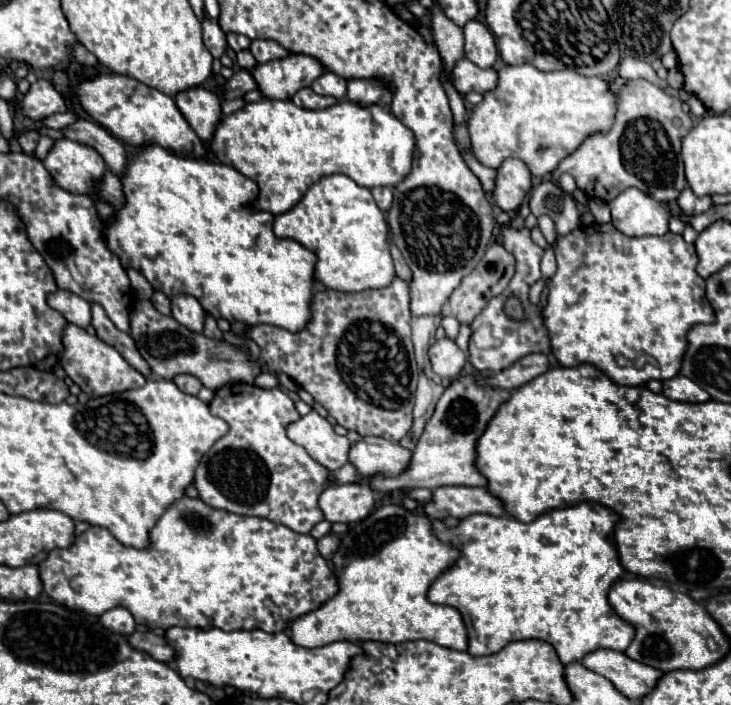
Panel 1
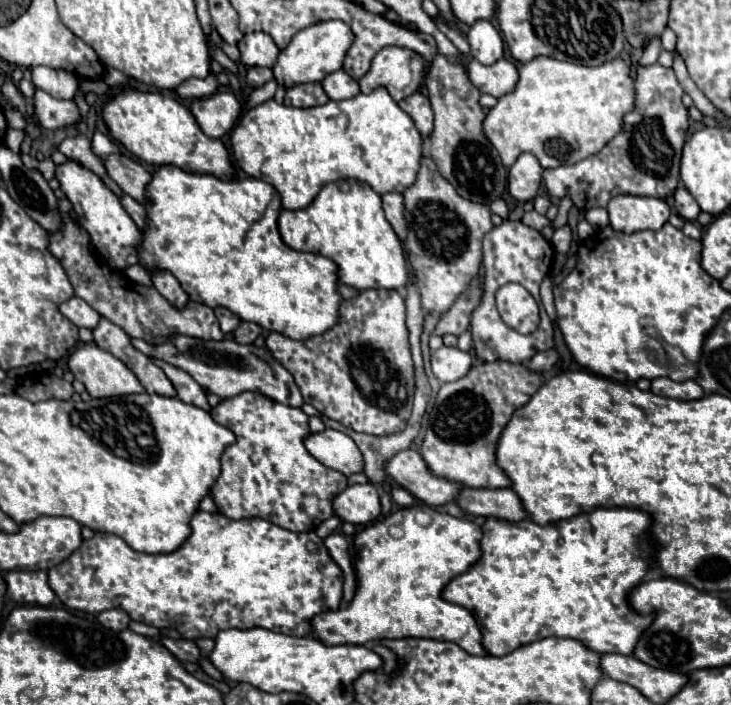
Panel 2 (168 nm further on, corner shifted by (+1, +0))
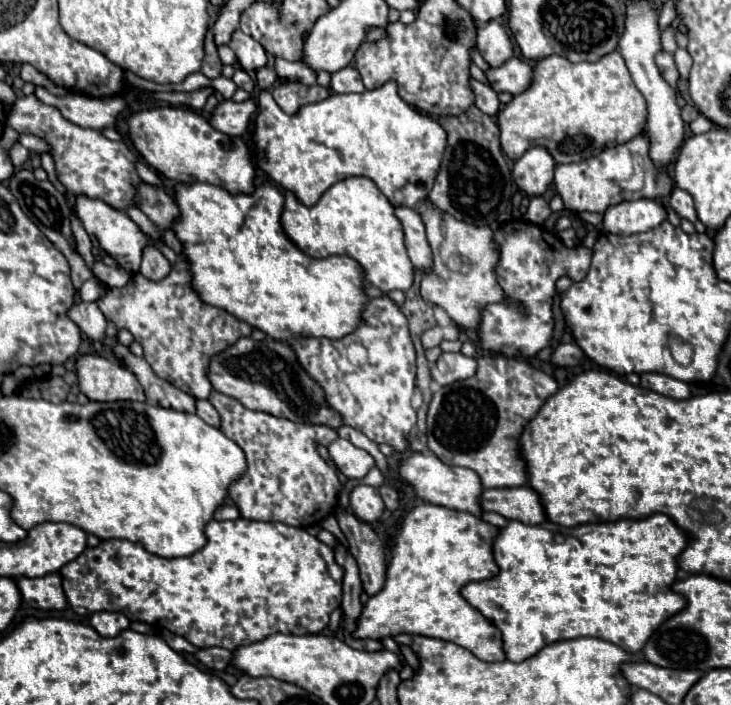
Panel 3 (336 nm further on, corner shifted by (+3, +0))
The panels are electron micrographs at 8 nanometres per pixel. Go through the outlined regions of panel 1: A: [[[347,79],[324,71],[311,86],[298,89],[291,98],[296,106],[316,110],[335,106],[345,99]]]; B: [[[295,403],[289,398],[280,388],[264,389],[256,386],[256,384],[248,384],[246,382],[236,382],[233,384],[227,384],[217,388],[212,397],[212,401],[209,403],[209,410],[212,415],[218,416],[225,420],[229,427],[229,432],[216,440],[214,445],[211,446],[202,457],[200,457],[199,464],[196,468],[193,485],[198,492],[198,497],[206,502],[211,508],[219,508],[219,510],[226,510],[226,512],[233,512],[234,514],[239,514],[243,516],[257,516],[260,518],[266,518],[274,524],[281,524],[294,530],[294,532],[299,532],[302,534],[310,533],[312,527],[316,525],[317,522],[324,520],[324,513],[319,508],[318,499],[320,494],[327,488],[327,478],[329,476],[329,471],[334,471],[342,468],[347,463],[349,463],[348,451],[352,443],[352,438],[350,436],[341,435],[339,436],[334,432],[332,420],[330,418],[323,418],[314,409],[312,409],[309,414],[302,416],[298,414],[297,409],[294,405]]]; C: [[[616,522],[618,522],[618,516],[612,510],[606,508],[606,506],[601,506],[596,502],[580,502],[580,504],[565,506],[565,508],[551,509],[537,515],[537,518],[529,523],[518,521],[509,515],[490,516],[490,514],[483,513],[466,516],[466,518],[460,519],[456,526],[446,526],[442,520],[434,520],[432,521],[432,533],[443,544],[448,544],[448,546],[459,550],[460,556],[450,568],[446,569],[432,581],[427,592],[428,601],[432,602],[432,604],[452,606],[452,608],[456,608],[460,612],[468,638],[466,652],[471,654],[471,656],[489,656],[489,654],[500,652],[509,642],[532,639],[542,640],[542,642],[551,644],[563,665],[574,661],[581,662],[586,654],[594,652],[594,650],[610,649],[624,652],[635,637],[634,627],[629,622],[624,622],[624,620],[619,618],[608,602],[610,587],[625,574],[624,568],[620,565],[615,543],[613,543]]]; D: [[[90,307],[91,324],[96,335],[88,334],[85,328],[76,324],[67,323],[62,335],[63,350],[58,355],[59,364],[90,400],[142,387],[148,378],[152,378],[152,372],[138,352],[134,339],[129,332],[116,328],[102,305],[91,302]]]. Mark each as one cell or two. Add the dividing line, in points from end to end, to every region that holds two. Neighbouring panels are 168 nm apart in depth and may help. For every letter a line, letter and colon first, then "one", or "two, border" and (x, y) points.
A: two, border (308, 87), (323, 95), (333, 95), (340, 101)
B: two, border (299, 417), (285, 427), (285, 433), (328, 471)
C: one
D: two, border (95, 336), (97, 335), (109, 343), (147, 378)

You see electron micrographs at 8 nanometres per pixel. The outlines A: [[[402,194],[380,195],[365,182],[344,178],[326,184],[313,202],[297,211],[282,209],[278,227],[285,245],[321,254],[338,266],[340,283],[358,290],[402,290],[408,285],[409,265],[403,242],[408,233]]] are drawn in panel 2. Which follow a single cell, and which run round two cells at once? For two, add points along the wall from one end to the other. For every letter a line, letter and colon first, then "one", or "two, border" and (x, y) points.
A: two, border (381, 195), (384, 216), (402, 242)

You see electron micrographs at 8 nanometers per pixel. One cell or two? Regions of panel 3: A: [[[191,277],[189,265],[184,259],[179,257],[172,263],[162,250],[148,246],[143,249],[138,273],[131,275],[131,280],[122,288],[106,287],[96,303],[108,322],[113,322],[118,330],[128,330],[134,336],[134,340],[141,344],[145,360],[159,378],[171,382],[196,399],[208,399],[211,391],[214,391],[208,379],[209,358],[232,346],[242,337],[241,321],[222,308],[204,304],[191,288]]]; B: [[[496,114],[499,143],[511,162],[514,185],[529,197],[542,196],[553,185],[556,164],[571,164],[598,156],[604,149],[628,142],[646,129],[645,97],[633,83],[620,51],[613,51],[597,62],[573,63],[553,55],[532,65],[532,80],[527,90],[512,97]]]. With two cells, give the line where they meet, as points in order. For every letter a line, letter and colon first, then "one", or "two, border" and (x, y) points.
A: two, border (172, 263), (168, 274), (156, 281), (138, 273)
B: two, border (511, 162), (529, 147), (542, 146), (556, 163)

